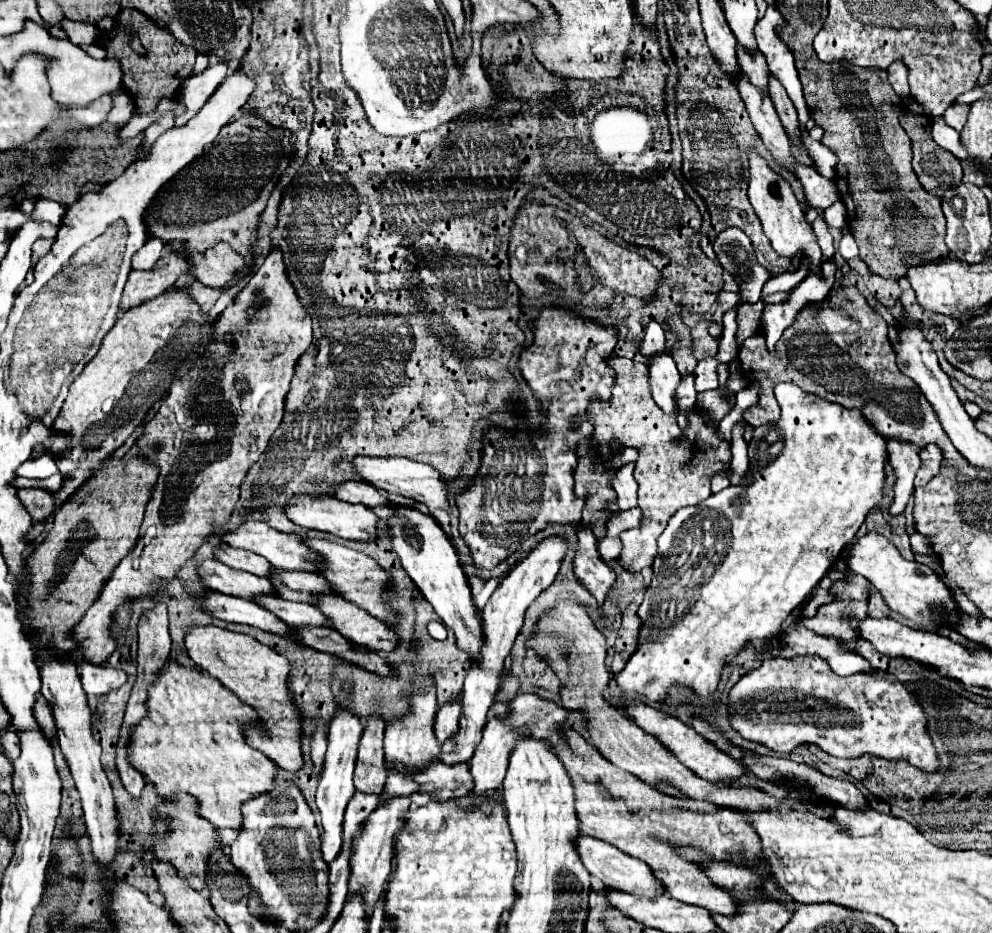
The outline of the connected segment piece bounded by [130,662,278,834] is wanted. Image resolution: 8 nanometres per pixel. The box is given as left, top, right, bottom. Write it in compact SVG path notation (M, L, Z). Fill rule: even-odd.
M170 662L162 668L158 682L148 690L146 702L148 714L132 730L130 764L136 766L148 782L166 798L174 798L180 792L192 794L200 802L200 816L214 828L232 828L236 834L242 830L242 804L250 798L272 794L276 786L276 762L248 744L248 726L258 726L258 712L248 704L242 704L230 690L226 690L212 676L200 670L184 668Z

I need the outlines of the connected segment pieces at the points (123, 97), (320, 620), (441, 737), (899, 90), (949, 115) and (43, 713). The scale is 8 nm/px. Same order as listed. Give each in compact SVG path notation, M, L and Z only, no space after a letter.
M120 89L114 90L113 108L109 112L108 121L113 124L123 123L133 115L134 103L129 95L125 94Z
M260 596L256 600L256 604L262 604L262 606L270 608L270 612L274 612L276 616L282 616L282 620L286 620L286 624L294 624L294 626L330 626L326 616L322 616L322 612L318 612L318 608L314 608L312 604L290 602L290 600L272 598L272 596Z
M452 702L446 704L438 710L436 718L434 718L434 734L438 744L444 744L446 740L454 738L458 734L458 720L460 720L460 704Z
M896 60L888 66L888 80L894 88L894 92L904 100L910 96L910 88L908 88L908 66L902 60Z
M962 104L962 106L952 106L944 112L944 120L946 124L954 126L954 129L961 132L964 124L966 124L966 118L968 118L968 106L970 104Z
M38 692L36 694L36 702L34 702L34 718L42 730L42 734L50 740L50 744L54 744L58 738L58 728L54 722L54 710L50 706L50 702Z

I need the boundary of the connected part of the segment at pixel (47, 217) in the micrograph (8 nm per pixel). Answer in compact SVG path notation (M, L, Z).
M39 198L38 200L36 202L35 220L60 225L66 214L66 207L50 199Z

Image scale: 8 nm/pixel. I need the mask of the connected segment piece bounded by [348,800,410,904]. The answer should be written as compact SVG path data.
M390 800L390 804L386 804L386 808L376 808L368 820L364 822L364 832L362 836L354 838L352 842L352 858L350 858L350 886L354 888L354 884L366 884L366 902L374 904L374 898L378 900L378 896L384 890L384 884L390 878L392 872L392 856L394 856L394 842L396 842L396 834L402 830L402 820L404 820L404 812L408 810L410 800Z

